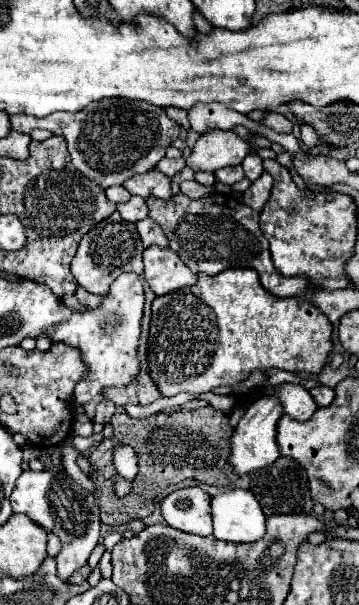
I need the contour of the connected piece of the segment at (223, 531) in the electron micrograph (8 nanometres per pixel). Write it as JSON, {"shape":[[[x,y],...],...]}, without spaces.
{"shape":[[[230,489],[212,497],[212,535],[220,541],[250,543],[264,537],[266,517],[256,497],[246,489]]]}

